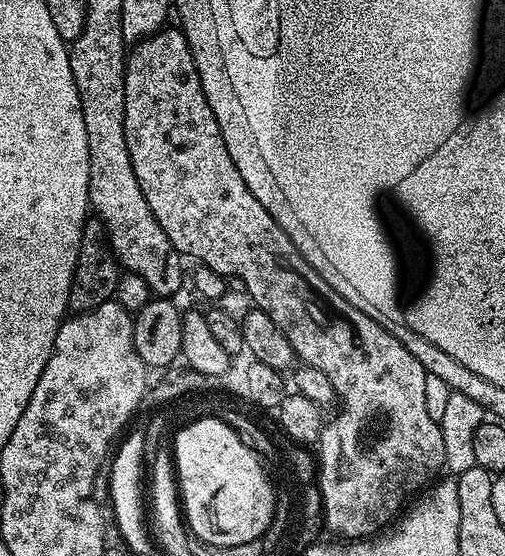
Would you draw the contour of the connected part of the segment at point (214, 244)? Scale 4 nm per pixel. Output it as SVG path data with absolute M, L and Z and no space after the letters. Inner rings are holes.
M166 27L145 38L144 41L136 42L125 62L125 138L127 139L127 151L131 155L131 167L135 171L135 179L139 179L139 191L143 191L143 199L147 199L147 207L151 207L151 215L155 215L155 219L159 219L159 227L163 227L163 231L167 231L167 239L171 239L171 243L178 253L182 255L190 253L191 256L198 257L201 260L198 262L204 268L221 274L222 278L238 277L245 284L245 289L249 292L250 299L253 300L250 302L267 315L271 315L271 319L275 319L279 331L283 331L283 335L287 335L294 354L304 364L319 367L319 371L323 371L323 375L327 375L327 379L331 381L331 387L339 405L341 401L341 410L330 421L328 418L322 424L321 436L315 442L315 453L319 458L319 488L323 525L324 528L326 525L331 532L338 533L341 536L338 538L341 539L368 539L378 531L384 530L398 516L397 508L401 504L404 506L414 496L412 493L416 489L424 490L442 472L443 435L440 434L438 422L433 421L431 415L427 415L427 403L423 403L423 383L427 376L425 368L395 339L395 335L382 322L366 312L364 308L354 304L328 276L320 277L309 266L308 259L297 250L296 243L285 234L288 232L282 225L275 223L275 219L269 214L267 207L263 207L263 203L259 203L259 199L255 199L255 195L251 195L247 183L243 183L243 175L239 175L239 167L235 167L235 163L227 151L227 143L223 143L223 135L219 131L215 111L211 111L211 107L207 103L207 95L203 91L203 83L193 58L194 46L188 36L180 28L177 29Z

